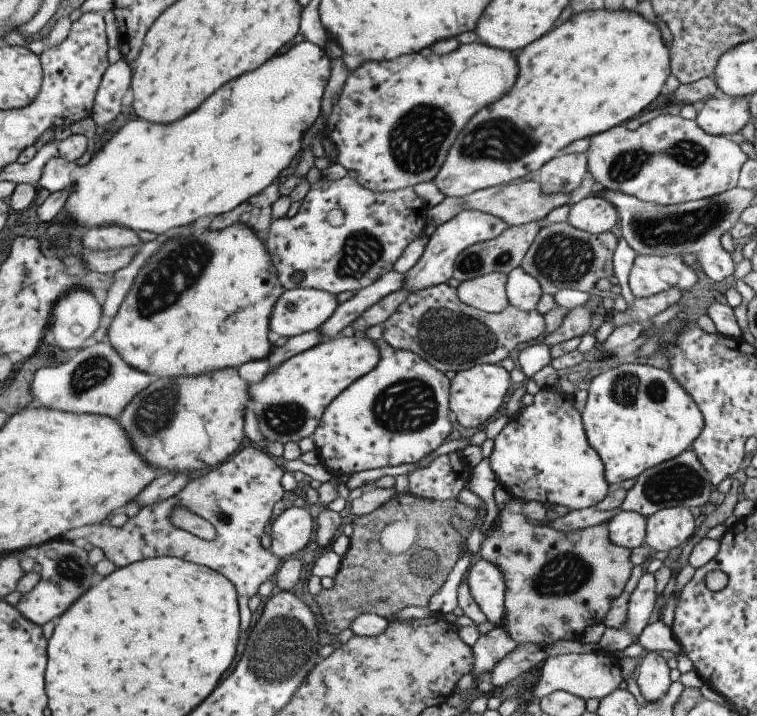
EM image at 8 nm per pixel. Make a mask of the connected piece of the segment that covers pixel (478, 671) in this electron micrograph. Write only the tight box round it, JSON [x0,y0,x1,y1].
[470,627,517,678]

